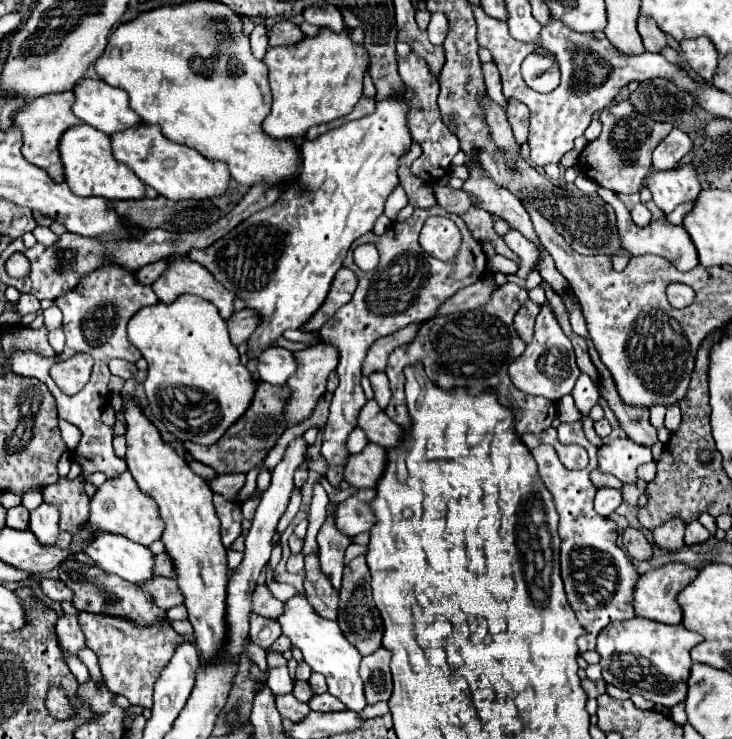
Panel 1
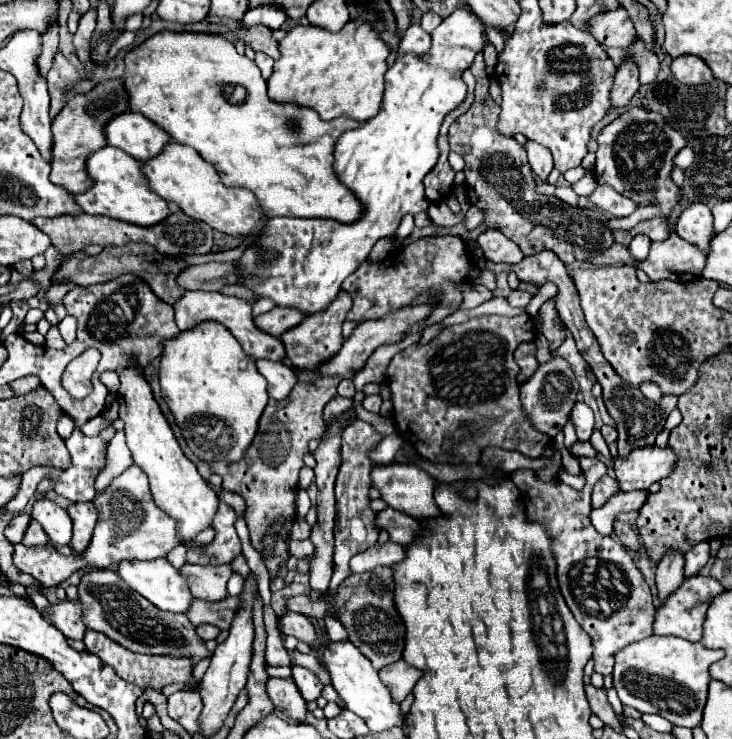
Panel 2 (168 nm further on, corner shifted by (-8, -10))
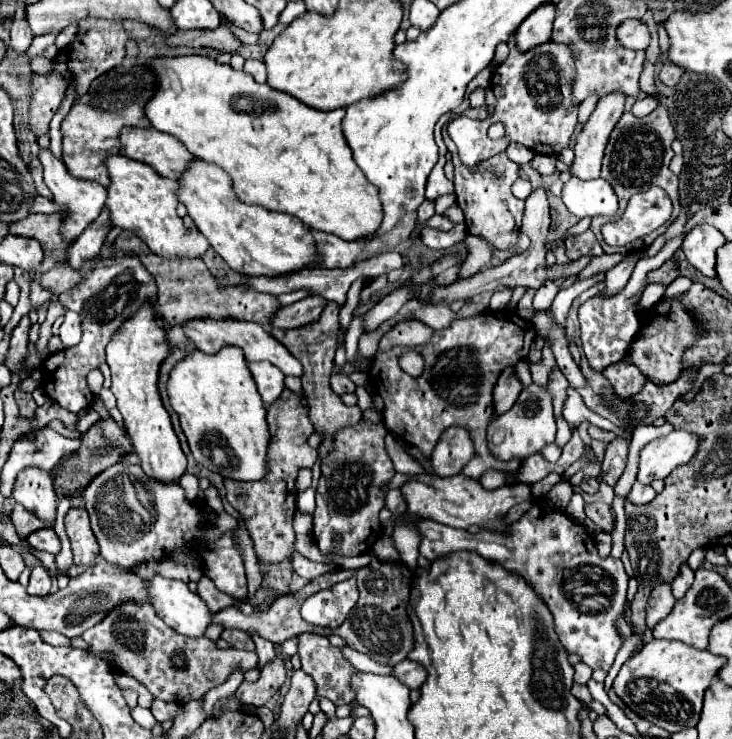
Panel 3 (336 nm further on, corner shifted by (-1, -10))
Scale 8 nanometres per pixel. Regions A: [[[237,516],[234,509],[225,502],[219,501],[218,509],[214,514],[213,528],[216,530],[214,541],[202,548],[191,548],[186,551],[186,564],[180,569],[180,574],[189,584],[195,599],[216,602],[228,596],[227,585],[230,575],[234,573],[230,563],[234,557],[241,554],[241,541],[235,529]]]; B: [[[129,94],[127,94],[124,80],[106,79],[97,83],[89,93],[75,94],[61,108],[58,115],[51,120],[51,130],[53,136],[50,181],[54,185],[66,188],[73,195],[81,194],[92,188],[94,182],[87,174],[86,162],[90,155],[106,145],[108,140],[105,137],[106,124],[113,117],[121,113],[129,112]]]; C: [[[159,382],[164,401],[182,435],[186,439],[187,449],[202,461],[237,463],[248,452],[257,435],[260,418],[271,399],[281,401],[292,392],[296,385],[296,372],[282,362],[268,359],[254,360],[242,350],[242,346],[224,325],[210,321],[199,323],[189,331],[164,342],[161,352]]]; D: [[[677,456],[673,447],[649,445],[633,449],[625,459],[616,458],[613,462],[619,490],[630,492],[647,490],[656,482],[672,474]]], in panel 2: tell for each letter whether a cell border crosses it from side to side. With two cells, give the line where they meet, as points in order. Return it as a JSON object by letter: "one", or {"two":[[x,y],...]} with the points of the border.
{"A":{"two":[[186,563],[218,564],[226,562],[228,564]]},"B":"one","C":{"two":[[256,360],[256,368],[266,381],[266,391],[269,397]]},"D":"one"}

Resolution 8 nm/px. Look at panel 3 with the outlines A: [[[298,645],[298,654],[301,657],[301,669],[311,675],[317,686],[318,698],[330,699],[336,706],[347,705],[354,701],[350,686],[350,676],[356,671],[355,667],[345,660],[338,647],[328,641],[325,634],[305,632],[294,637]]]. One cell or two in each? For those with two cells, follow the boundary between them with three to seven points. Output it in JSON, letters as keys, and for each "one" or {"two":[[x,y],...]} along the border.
{"A":"one"}

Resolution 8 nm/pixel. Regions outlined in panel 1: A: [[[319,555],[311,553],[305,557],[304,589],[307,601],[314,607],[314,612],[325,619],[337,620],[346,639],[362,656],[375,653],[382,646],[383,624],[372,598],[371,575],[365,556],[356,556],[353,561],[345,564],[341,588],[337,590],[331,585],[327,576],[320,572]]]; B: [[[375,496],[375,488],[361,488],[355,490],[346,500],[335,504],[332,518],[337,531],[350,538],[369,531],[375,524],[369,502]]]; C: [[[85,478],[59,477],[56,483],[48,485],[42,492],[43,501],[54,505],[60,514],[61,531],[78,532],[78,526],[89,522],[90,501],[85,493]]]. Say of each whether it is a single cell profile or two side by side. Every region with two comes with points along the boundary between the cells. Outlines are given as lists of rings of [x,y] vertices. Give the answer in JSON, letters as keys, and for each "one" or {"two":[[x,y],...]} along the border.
{"A":{"two":[[339,590],[338,605],[337,619]]},"B":"one","C":"one"}

